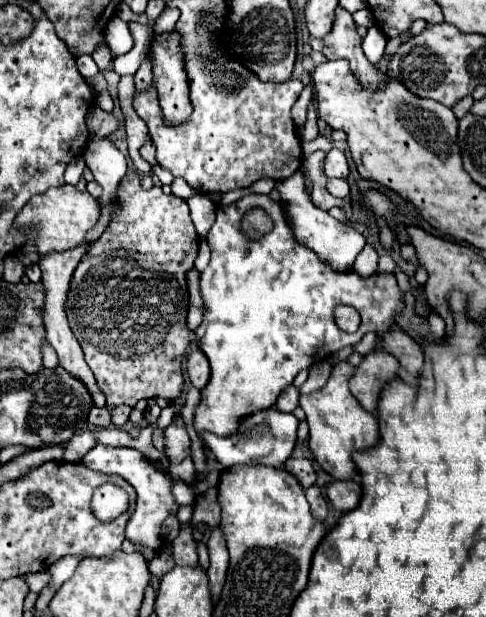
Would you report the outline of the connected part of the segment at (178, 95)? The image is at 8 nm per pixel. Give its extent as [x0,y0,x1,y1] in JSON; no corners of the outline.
[149,32,191,126]

